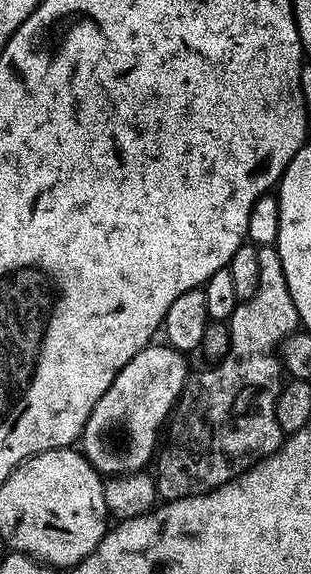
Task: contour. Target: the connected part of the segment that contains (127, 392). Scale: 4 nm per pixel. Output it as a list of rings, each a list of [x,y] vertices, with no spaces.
[[[151,343],[143,351],[139,351],[139,355],[135,355],[135,359],[131,359],[131,363],[127,363],[127,367],[123,367],[123,371],[119,371],[119,375],[111,383],[111,387],[107,387],[107,391],[101,396],[99,403],[95,403],[85,424],[85,431],[79,438],[80,444],[85,444],[83,446],[85,457],[102,475],[142,472],[146,468],[145,464],[148,461],[150,464],[154,460],[159,449],[159,442],[163,437],[163,430],[181,398],[186,381],[186,354],[168,343],[157,344]]]

